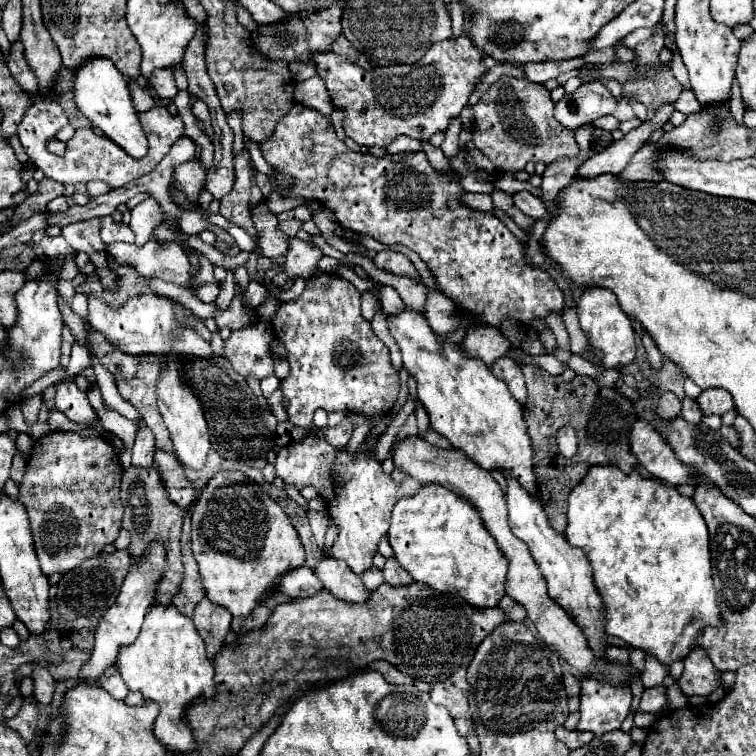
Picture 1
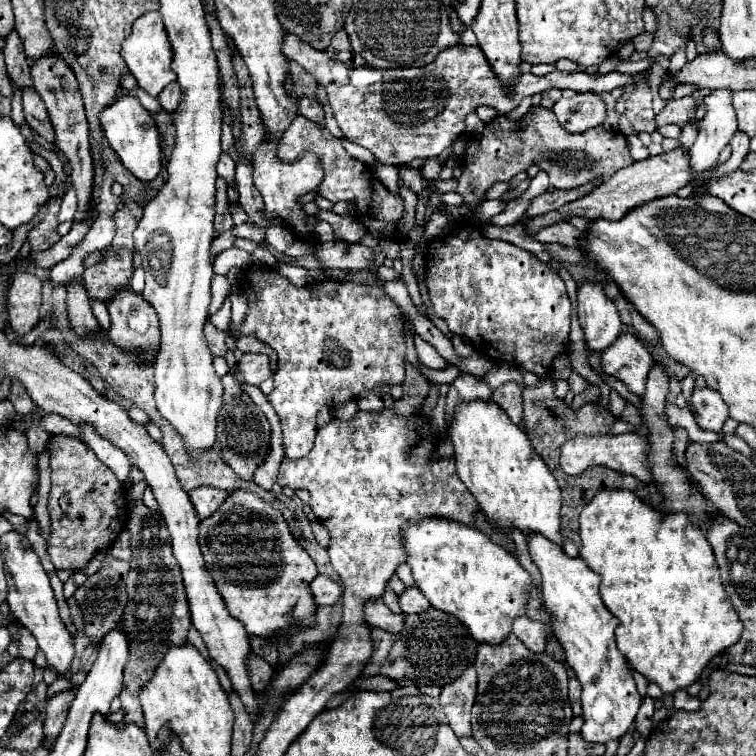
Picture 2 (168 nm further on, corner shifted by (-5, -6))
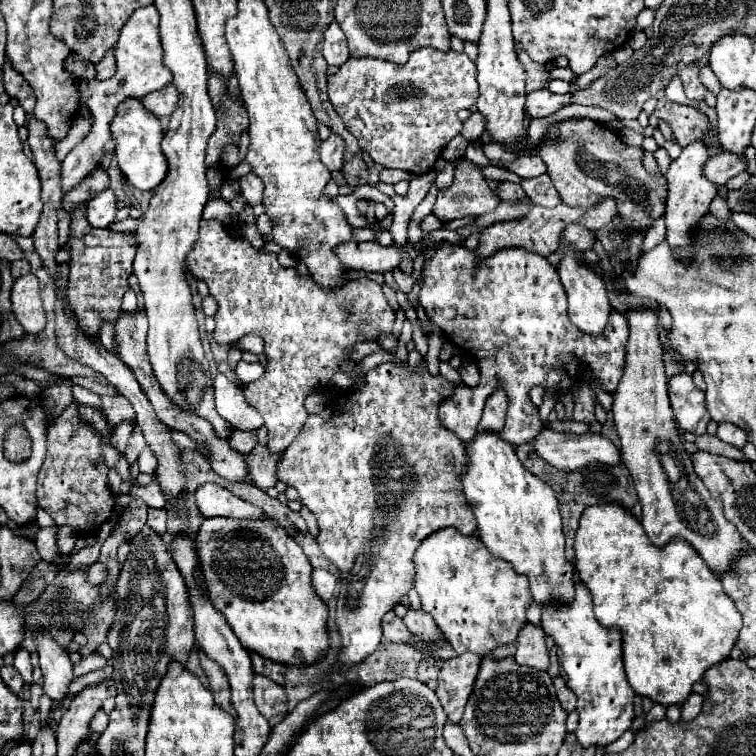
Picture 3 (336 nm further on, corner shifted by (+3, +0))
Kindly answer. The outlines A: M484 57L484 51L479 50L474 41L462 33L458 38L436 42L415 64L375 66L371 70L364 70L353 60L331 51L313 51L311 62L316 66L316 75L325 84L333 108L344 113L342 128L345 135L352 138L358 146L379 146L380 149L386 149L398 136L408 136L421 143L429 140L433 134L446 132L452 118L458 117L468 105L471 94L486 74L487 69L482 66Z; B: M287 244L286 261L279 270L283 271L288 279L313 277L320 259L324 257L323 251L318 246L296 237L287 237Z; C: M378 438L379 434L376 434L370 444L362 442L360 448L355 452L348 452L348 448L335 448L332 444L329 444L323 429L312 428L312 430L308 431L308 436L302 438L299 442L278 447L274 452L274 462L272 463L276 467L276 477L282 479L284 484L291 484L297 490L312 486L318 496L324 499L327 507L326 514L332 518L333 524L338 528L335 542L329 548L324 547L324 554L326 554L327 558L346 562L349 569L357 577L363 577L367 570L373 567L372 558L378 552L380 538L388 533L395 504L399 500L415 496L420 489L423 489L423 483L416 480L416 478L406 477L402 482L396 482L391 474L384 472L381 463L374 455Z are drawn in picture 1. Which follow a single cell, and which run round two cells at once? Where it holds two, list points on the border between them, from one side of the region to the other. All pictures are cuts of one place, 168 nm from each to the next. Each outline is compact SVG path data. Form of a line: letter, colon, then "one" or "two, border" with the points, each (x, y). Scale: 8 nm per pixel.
A: one
B: one
C: one

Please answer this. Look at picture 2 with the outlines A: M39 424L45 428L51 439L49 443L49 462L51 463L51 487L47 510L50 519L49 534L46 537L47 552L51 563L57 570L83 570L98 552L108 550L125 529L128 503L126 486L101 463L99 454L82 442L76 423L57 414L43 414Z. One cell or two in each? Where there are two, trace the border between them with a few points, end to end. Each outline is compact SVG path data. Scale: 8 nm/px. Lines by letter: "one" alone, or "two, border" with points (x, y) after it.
A: two, border (51, 435), (59, 432), (70, 434), (80, 439)

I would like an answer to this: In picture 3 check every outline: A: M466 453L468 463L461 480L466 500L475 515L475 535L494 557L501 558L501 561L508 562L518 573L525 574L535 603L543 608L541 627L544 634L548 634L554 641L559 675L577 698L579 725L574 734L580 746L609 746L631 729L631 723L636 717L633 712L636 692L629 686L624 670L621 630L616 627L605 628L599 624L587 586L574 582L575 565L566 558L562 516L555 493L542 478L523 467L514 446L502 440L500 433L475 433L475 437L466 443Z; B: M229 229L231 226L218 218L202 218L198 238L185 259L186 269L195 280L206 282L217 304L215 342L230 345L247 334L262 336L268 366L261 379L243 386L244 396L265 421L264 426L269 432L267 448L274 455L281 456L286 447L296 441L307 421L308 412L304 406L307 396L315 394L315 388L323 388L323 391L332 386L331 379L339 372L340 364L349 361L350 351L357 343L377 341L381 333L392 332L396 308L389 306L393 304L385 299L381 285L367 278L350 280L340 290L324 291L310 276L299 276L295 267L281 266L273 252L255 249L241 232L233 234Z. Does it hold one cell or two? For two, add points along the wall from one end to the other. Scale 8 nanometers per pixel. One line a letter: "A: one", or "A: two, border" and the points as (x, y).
A: two, border (575, 584), (573, 586), (574, 597), (570, 602), (560, 605), (549, 604), (543, 608)
B: one

